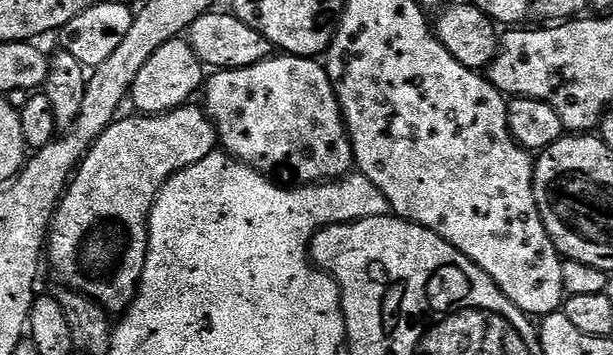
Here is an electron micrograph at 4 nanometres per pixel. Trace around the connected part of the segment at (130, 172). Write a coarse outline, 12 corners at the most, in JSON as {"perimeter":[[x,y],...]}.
{"perimeter":[[201,106],[110,124],[48,232],[63,288],[125,308],[150,207],[208,157]]}

